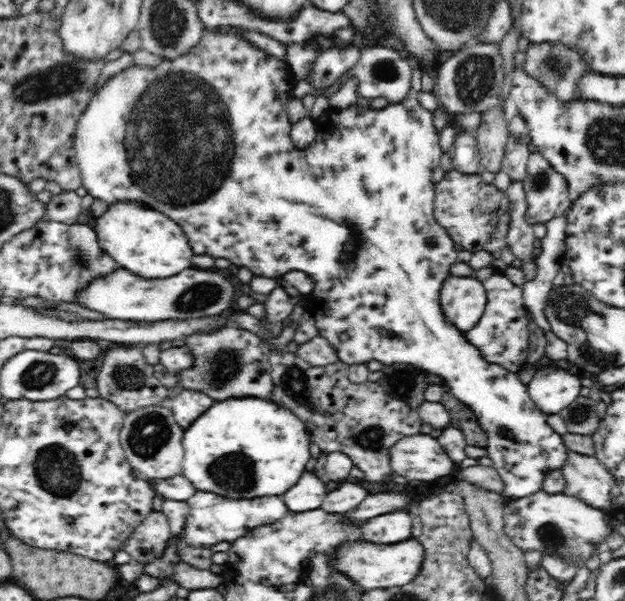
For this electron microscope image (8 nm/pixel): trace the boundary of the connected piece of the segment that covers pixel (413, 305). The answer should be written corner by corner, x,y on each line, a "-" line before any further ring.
205,29
203,36
200,43
193,47
189,54
174,60
163,60
159,65
147,66
132,63
123,71
109,76
109,79
106,79
92,93
85,109
81,112
79,121
77,121
73,141
83,187
94,198
103,199
107,203
121,201
121,199
141,199
141,201
149,203
151,207
157,207
157,211
159,209
165,211
169,217
173,217
173,221
177,221
181,227
185,227
185,233
189,235
189,243
195,249
195,253
213,253
217,258
229,257
231,263
237,267
244,266
254,274
270,278
282,277
289,271
304,271
313,276
316,285
315,289
307,294
309,299
307,299
306,312
309,312
317,320
319,335
333,344
341,361
349,366
366,364
372,359
385,365
405,363
415,365
415,367
427,371
429,375
437,375
437,377
445,379
444,387
447,391
467,408
471,408
473,414
478,418
480,427
485,431
488,437
486,445
489,452
488,457
493,461
493,467
499,470
499,474
503,476
503,480
507,484
507,489
503,491
507,503
511,500
535,495
538,491
543,490
549,472
562,470
567,466
573,452
565,444
563,436
556,433
552,425
548,423
548,416
542,413
529,399
527,387
521,383
517,373
509,371
503,366
499,367
496,363
486,362
481,354
477,353
474,347
465,341
462,334
459,335
461,332
458,329
453,329
454,325
447,321
440,308
441,282
445,276
449,275
450,265
456,262
457,251
453,247
454,241
451,241
447,232
434,218
434,184
431,181
431,174
434,168
439,165
439,158
444,152
439,146
440,132
433,125
433,112
425,109
413,97
405,97
385,109
359,107
357,104
343,110
329,107
316,120
322,140
314,141
307,148
297,148
292,142
293,123
291,123
288,110
289,102
295,98
293,95
294,86
290,74
285,69
285,64
281,60
251,47
249,43
235,37
232,33
220,35
220,33
212,33
212,30

